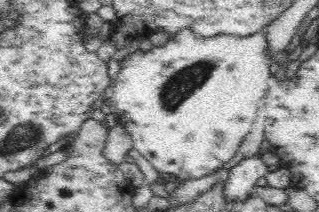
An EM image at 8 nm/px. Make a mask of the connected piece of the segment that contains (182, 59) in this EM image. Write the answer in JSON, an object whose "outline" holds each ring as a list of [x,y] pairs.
{"outline":[[[179,29],[173,34],[169,42],[165,42],[163,46],[156,46],[149,51],[137,50],[135,53],[128,54],[123,60],[120,60],[121,68],[117,72],[117,76],[113,79],[111,86],[111,94],[109,101],[113,103],[116,110],[119,110],[119,118],[123,122],[122,127],[129,134],[133,148],[151,163],[151,166],[164,175],[165,178],[172,177],[178,179],[185,178],[201,178],[221,166],[229,165],[229,160],[235,156],[237,146],[243,142],[243,136],[251,130],[251,122],[255,118],[257,106],[263,98],[263,92],[267,88],[267,82],[274,82],[275,77],[271,74],[270,67],[273,64],[273,55],[266,52],[266,42],[264,42],[264,34],[261,32],[248,34],[247,36],[235,36],[230,34],[218,34],[204,37],[195,34],[189,29]]]}

